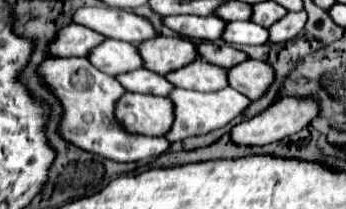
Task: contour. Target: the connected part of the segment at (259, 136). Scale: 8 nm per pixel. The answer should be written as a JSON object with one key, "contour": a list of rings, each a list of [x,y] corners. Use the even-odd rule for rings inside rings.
{"contour":[[[281,96],[279,100],[275,100],[267,110],[263,110],[261,114],[257,114],[255,118],[251,120],[245,120],[241,124],[237,124],[233,130],[231,130],[231,140],[235,144],[247,144],[247,146],[265,146],[265,144],[271,144],[271,142],[277,142],[277,140],[283,140],[303,128],[307,128],[313,118],[317,118],[317,112],[319,112],[319,98],[315,96]]]}

